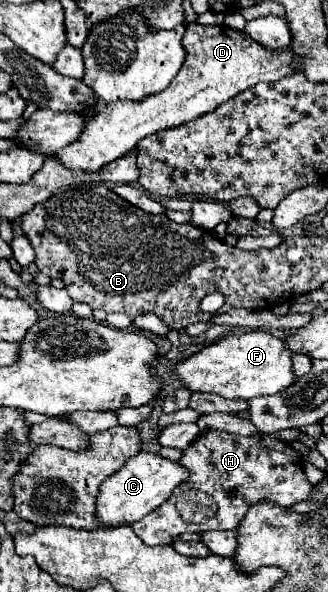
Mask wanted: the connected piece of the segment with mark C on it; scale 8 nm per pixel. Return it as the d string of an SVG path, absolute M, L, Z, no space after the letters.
M140 452L132 456L118 472L114 472L110 478L102 482L100 494L98 494L98 520L108 526L120 526L122 522L136 522L144 518L148 512L158 508L162 502L166 502L172 494L172 490L186 480L188 472L178 462L166 460L160 454L152 452Z

